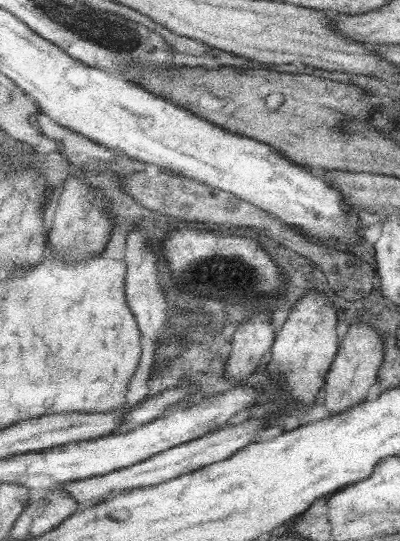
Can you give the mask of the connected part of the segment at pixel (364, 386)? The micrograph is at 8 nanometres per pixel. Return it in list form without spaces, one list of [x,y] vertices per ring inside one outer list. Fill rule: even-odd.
[[[366,322],[348,327],[323,380],[324,406],[328,414],[340,414],[348,407],[365,400],[366,390],[372,386],[383,357],[381,338]]]

